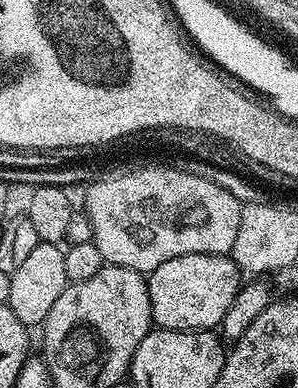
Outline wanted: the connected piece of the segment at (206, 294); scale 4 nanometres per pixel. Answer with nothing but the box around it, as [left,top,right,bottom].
[147,253,243,330]

